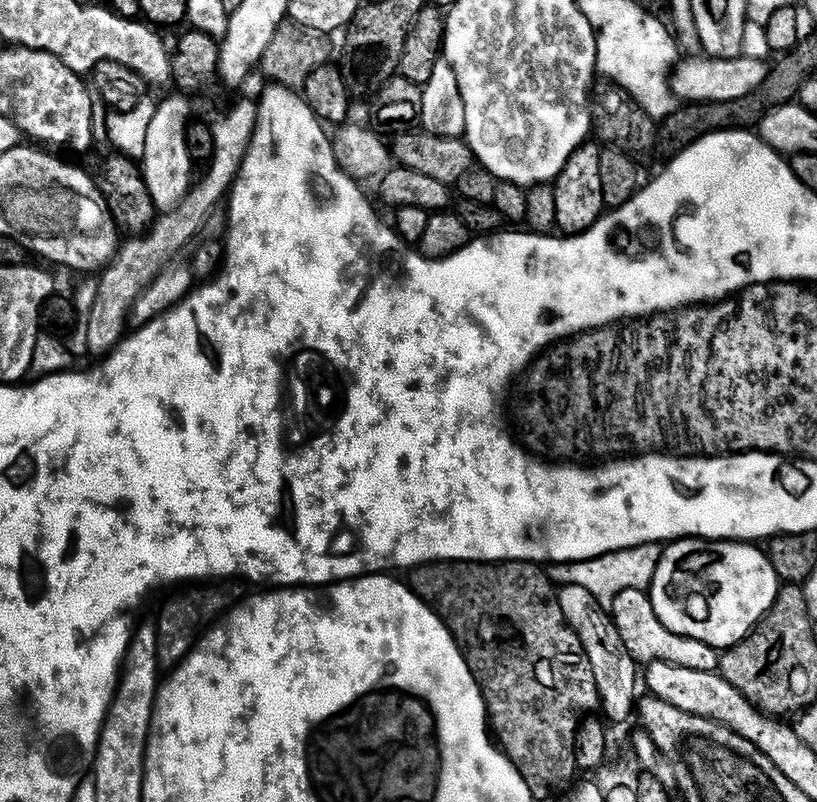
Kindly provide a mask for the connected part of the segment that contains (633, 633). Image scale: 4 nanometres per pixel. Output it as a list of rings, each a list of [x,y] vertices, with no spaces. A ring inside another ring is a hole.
[[[635,588],[634,590],[622,590],[610,601],[610,617],[616,624],[618,634],[624,643],[625,650],[630,652],[637,661],[649,665],[652,663],[668,663],[676,667],[685,667],[688,670],[700,670],[706,672],[716,672],[720,663],[721,653],[717,649],[711,648],[706,642],[698,642],[694,638],[686,638],[674,634],[666,626],[662,626],[660,619],[652,610],[652,601],[647,591]]]

